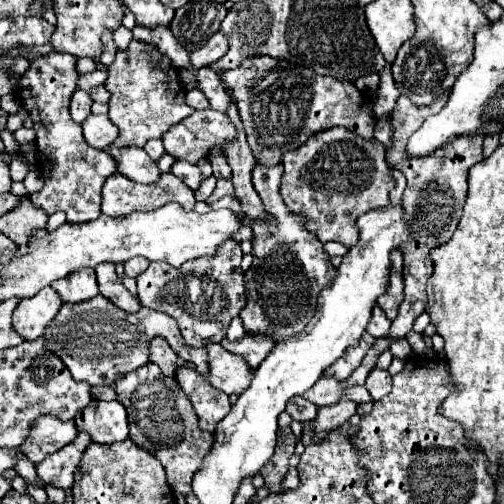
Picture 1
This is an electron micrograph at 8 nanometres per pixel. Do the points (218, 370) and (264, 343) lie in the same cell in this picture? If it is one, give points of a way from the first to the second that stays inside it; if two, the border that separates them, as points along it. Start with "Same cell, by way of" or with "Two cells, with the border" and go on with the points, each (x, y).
Two cells, with the border (220, 343), (229, 353), (234, 353), (236, 354), (236, 356), (243, 357), (244, 362), (247, 362), (249, 364), (250, 369)

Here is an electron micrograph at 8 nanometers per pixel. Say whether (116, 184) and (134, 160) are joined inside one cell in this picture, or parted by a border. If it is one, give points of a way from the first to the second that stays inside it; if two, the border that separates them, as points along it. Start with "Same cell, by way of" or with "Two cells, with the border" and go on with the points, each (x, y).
Two cells, with the border (118, 172), (121, 173), (121, 175), (128, 177), (131, 181), (136, 181), (137, 183), (142, 184), (155, 183), (155, 181), (159, 180), (161, 173)

